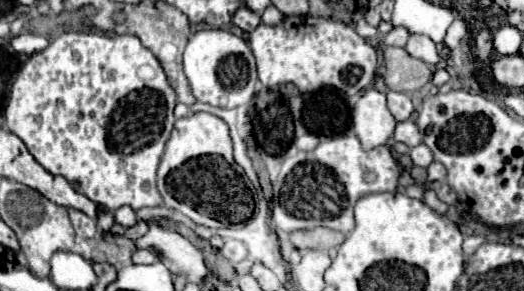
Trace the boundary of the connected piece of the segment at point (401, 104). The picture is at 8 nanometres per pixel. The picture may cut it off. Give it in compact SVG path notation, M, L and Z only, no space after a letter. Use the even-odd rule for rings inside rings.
M389 91L387 93L387 107L397 121L405 121L413 113L413 103L411 103L411 97L407 93Z

